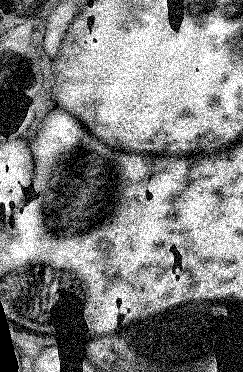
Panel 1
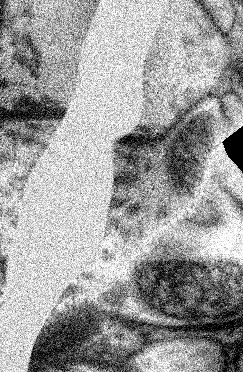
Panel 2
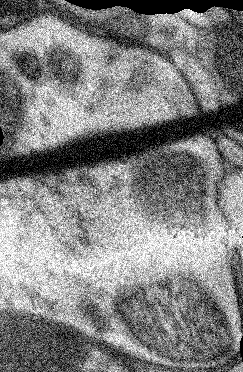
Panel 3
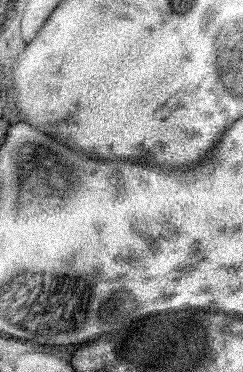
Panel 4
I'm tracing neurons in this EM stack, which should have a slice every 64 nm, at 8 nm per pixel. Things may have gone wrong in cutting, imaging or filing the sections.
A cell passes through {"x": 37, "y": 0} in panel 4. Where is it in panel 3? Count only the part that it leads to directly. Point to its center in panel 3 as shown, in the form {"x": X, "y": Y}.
{"x": 206, "y": 95}

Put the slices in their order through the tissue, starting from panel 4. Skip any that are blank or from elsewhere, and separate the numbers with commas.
4, 2, 3, 1

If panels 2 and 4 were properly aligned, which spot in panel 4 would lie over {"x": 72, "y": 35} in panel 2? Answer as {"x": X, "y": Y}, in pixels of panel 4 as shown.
{"x": 123, "y": 79}

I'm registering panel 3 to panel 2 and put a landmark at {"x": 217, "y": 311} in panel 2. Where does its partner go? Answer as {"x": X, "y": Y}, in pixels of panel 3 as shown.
{"x": 197, "y": 356}

